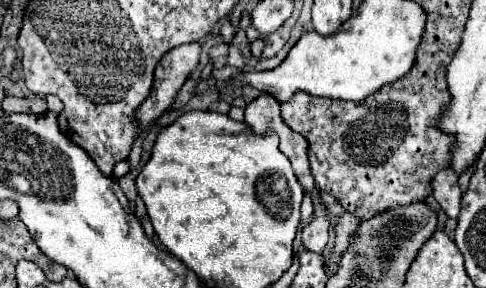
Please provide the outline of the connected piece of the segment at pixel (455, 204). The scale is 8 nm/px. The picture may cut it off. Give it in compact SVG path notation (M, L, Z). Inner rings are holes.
M443 169L431 179L431 189L435 201L441 205L441 209L447 213L447 217L457 219L459 205L461 205L461 189L457 183L455 169Z

